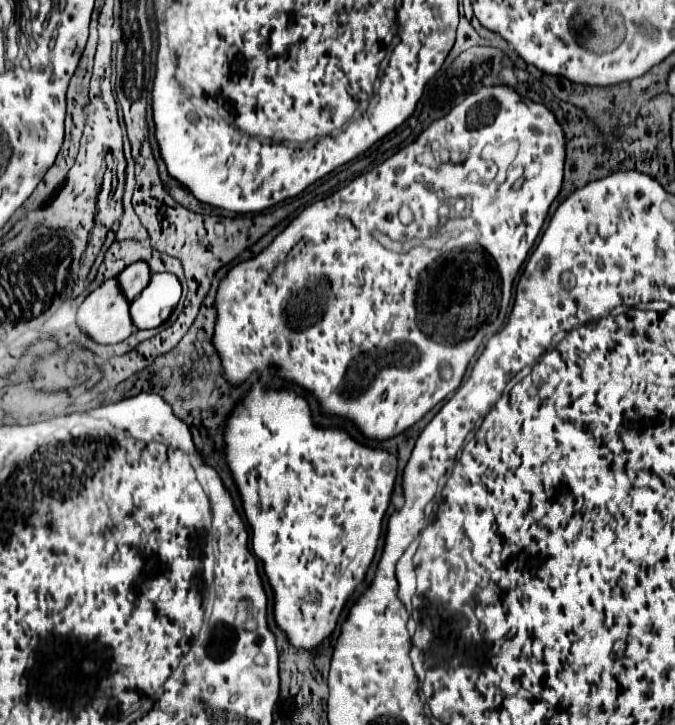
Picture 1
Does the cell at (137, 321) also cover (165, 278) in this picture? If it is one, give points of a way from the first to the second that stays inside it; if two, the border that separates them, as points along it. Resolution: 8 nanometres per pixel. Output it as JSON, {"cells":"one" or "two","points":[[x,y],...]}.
{"cells":"one","points":[[158,300]]}

